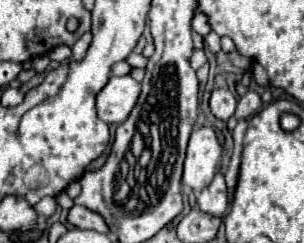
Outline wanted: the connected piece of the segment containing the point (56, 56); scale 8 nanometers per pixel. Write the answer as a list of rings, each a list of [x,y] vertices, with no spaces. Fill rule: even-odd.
[[[60,44],[60,46],[52,48],[52,52],[48,52],[48,56],[50,56],[52,60],[56,60],[56,62],[66,62],[66,60],[70,60],[70,56],[72,56],[72,48],[68,48],[66,44]]]

